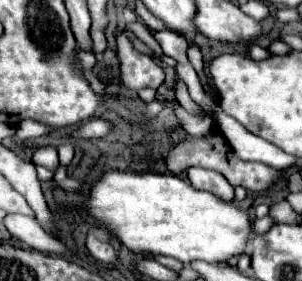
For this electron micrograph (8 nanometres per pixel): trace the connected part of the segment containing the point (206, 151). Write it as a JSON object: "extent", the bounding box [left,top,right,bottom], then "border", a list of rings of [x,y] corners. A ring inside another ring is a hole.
{"extent":[166,126,284,194],"border":[[[214,126],[212,134],[210,136],[190,136],[186,134],[184,142],[178,144],[176,148],[170,150],[170,154],[166,156],[166,166],[172,174],[182,174],[186,168],[190,166],[202,166],[202,168],[212,168],[212,170],[218,170],[222,176],[226,176],[226,180],[232,184],[232,186],[242,186],[244,190],[252,192],[252,194],[262,194],[266,190],[270,190],[282,176],[284,172],[280,170],[274,170],[266,164],[260,164],[260,162],[244,162],[240,160],[234,152],[232,152],[232,146],[228,144],[226,136],[218,130],[218,126]]]}

